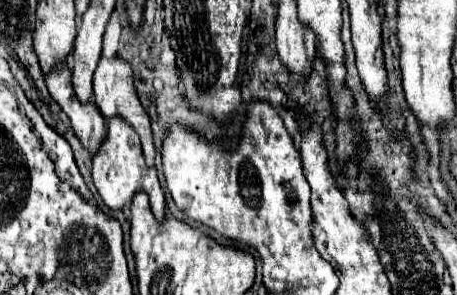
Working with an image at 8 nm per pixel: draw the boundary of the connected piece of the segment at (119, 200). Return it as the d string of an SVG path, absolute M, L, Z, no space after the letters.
M110 118L106 124L106 138L102 140L102 146L98 148L98 154L92 156L92 182L102 196L104 204L110 210L124 210L126 204L132 200L136 190L144 190L150 196L152 212L158 220L164 218L164 192L156 176L156 168L148 168L142 156L138 134L132 130L132 126L122 118Z

